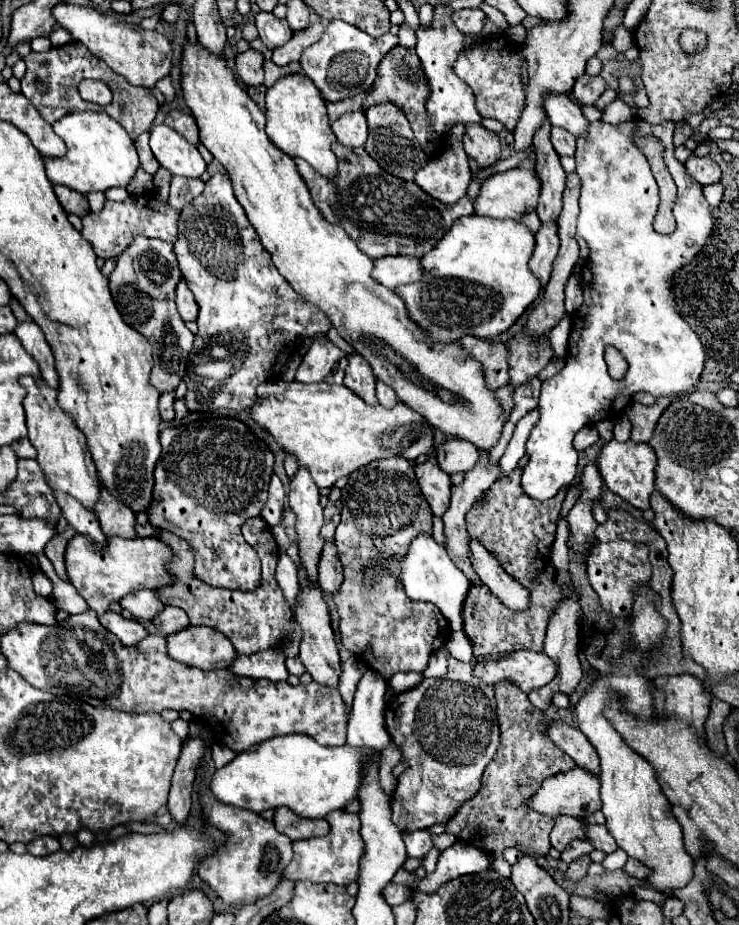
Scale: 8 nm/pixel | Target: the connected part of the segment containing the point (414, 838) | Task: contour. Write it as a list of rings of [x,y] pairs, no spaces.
[[[412,832],[412,834],[404,834],[404,844],[408,848],[408,858],[420,860],[432,848],[432,838],[430,832]]]

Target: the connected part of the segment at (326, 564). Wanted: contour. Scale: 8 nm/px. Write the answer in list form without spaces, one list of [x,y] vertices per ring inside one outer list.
[[[334,544],[322,550],[320,562],[318,562],[318,584],[324,592],[330,592],[330,594],[338,594],[342,588],[342,566],[336,556]]]

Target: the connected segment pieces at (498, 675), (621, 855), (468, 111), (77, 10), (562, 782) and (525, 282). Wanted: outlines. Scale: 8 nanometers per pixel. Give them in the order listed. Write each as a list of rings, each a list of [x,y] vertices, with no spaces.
[[[518,650],[498,662],[476,664],[476,676],[482,676],[482,680],[490,682],[492,686],[500,680],[512,680],[524,692],[546,686],[550,680],[554,680],[554,674],[556,664],[544,650]]]
[[[618,848],[616,852],[612,852],[612,854],[608,854],[608,856],[604,858],[604,866],[606,866],[608,870],[622,868],[624,864],[626,864],[626,852],[624,852],[622,848]]]
[[[438,4],[434,8],[434,22],[430,28],[418,28],[416,36],[418,36],[418,44],[416,44],[416,52],[418,58],[422,62],[422,70],[430,88],[430,96],[426,100],[426,112],[430,116],[430,130],[438,136],[448,136],[450,128],[458,122],[480,122],[480,114],[474,106],[474,92],[470,86],[466,86],[464,80],[460,80],[454,70],[452,64],[458,56],[458,52],[462,50],[462,42],[464,42],[464,34],[460,34],[452,20],[450,20],[452,10],[448,6]]]
[[[68,2],[56,4],[52,8],[52,16],[56,26],[70,32],[74,42],[84,44],[96,58],[104,60],[114,72],[124,76],[134,86],[152,88],[156,80],[168,76],[172,70],[172,42],[156,30],[144,30],[140,24],[128,24],[90,6],[76,6]]]
[[[574,768],[570,772],[562,772],[556,776],[550,776],[550,780],[546,780],[542,784],[542,788],[538,790],[538,796],[534,796],[534,800],[530,800],[532,808],[538,808],[538,812],[544,812],[552,818],[560,816],[560,814],[568,814],[568,816],[576,816],[576,818],[586,818],[590,814],[594,814],[596,810],[602,808],[602,800],[600,800],[600,778],[594,772],[588,772],[584,768]]]
[[[476,214],[464,216],[452,224],[450,232],[446,232],[444,238],[426,256],[422,256],[422,282],[398,286],[396,292],[402,296],[402,300],[406,300],[406,308],[412,320],[422,324],[438,342],[456,340],[466,334],[490,338],[508,330],[540,294],[542,284],[528,266],[532,252],[534,234],[522,220],[494,220]]]

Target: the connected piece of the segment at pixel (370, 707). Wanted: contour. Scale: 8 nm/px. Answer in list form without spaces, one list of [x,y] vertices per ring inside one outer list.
[[[368,668],[358,682],[352,702],[350,728],[346,738],[350,746],[368,746],[376,752],[382,752],[382,748],[388,746],[390,734],[386,732],[384,724],[384,694],[386,680],[378,672]]]

